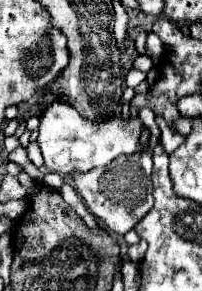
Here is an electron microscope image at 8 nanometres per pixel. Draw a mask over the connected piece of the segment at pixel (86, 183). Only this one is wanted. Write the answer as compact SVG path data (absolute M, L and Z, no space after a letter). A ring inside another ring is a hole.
M155 115L151 117L151 138L149 149L142 154L130 154L116 158L106 168L94 168L86 174L74 176L74 188L82 196L88 210L104 222L106 228L112 232L124 236L128 230L132 230L146 212L152 210L154 196L152 196L152 152L160 139L161 131L155 122Z

